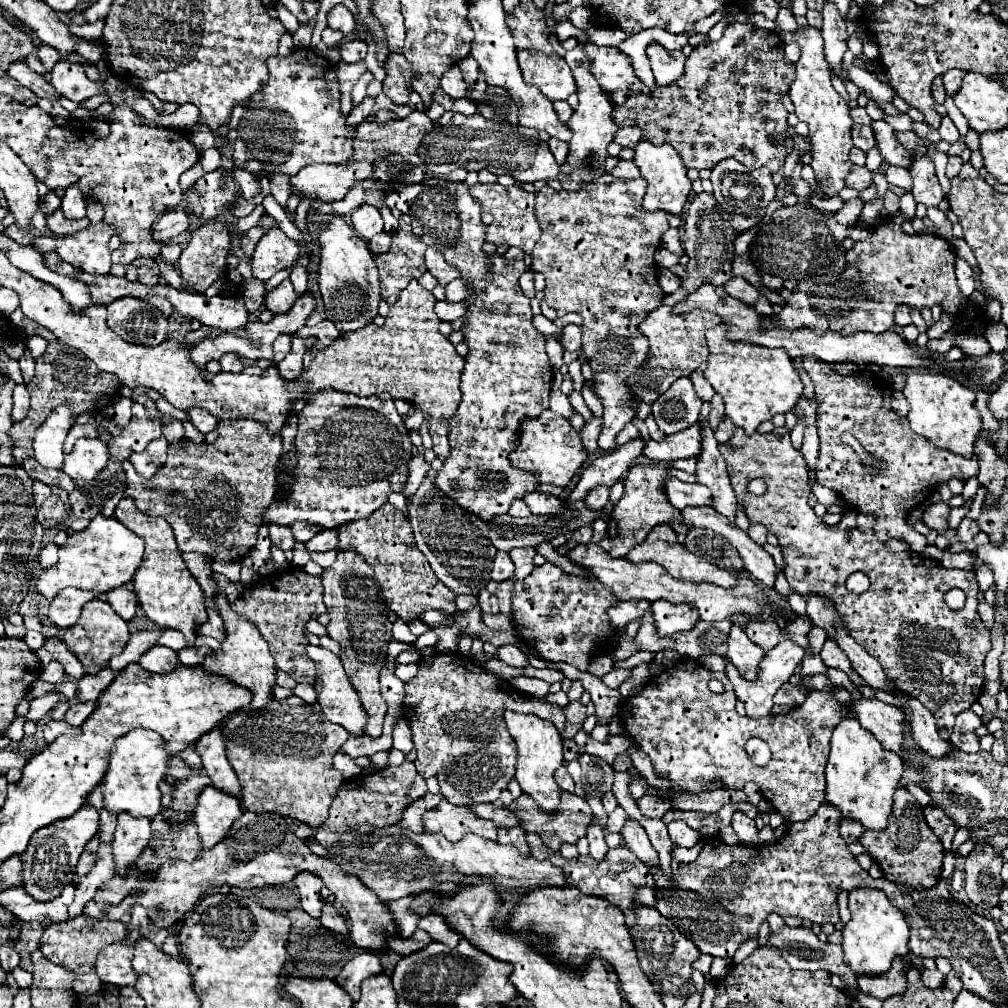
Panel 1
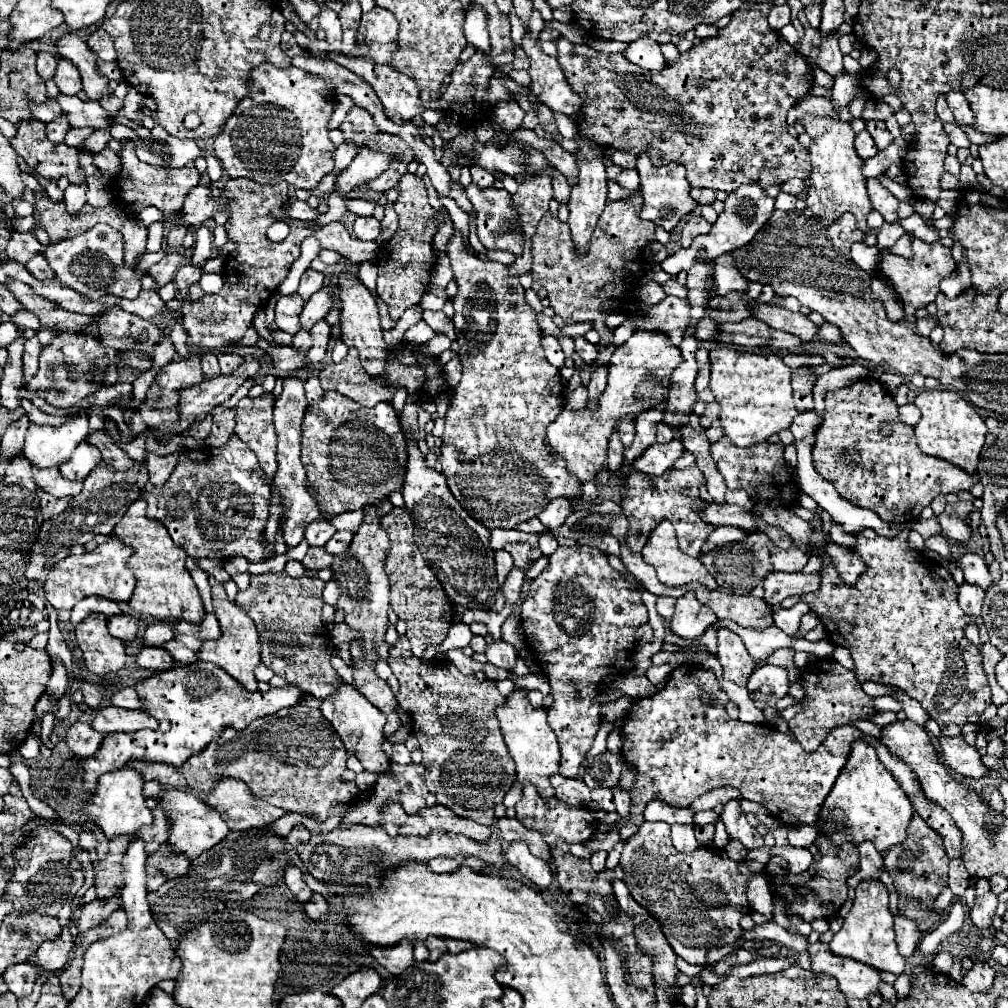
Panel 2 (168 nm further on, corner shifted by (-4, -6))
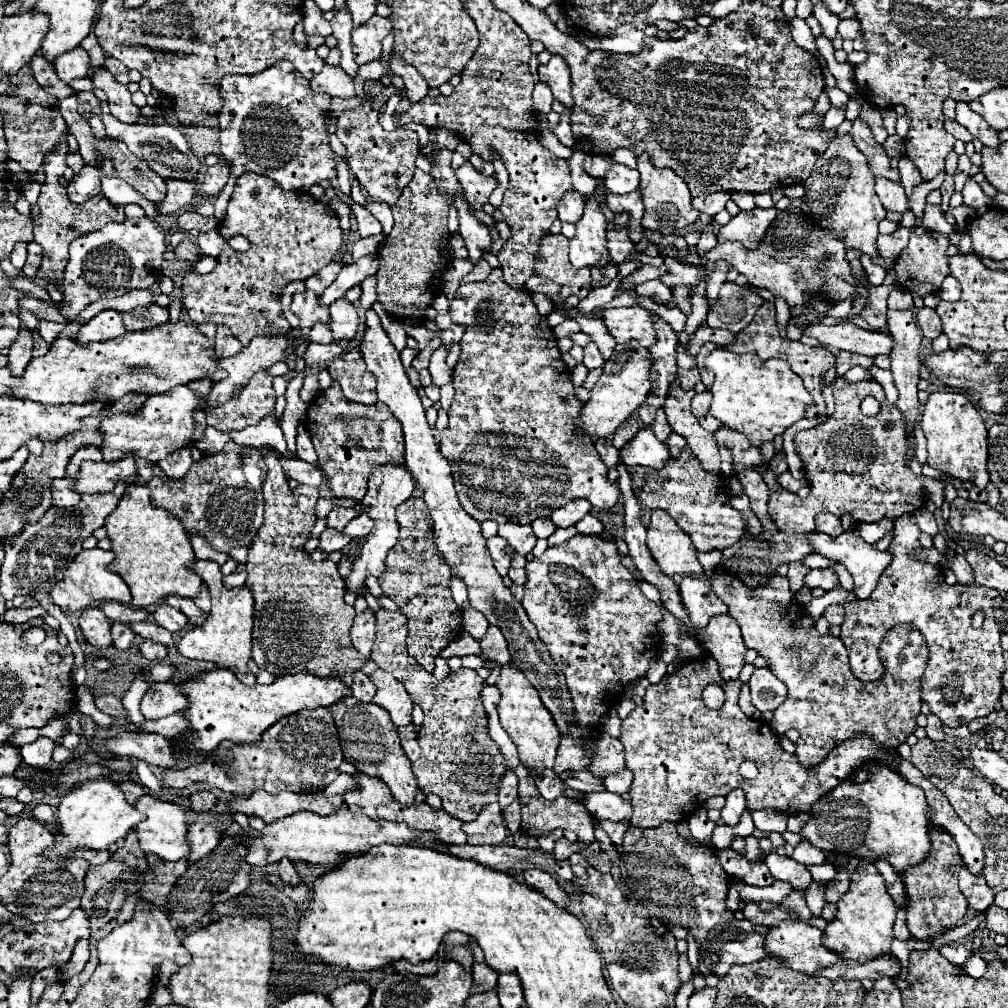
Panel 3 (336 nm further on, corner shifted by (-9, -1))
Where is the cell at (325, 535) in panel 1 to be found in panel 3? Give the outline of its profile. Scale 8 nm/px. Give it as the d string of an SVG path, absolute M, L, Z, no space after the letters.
M358 514L358 518L348 522L348 526L342 530L342 534L350 536L350 538L360 538L360 536L366 536L372 530L372 526L374 526L374 522L368 514Z

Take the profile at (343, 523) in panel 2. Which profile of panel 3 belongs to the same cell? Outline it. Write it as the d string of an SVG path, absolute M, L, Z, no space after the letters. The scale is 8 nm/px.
M280 456L282 460L282 468L284 468L284 474L290 476L292 480L300 482L300 484L308 484L308 486L314 486L314 488L320 488L324 478L322 478L322 472L320 468L316 468L314 464L310 462L304 462L300 458L292 458L292 460L286 460L284 456Z

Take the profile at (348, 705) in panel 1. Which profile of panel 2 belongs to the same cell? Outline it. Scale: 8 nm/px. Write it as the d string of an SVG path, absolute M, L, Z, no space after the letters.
M343 683L335 695L321 701L321 713L337 731L347 753L355 755L361 761L365 771L387 773L391 769L391 759L383 751L383 741L385 741L383 727L385 727L387 719L377 707L373 707L369 701L365 701L365 697L355 687L349 687Z

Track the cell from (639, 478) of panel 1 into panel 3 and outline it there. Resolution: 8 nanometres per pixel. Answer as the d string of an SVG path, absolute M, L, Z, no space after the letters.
M684 448L684 454L680 458L672 458L662 470L652 470L644 466L632 466L628 470L632 474L634 490L642 506L640 518L644 526L650 520L650 512L661 508L690 536L698 552L708 552L714 548L724 550L744 536L740 512L728 504L726 480L708 474L688 448Z

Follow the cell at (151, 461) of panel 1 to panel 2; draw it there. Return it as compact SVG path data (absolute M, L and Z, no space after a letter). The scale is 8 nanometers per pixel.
M147 453L147 469L149 469L149 481L153 485L163 485L169 475L173 473L173 469L177 467L179 463L179 453L173 453L173 455L165 455L165 457L159 457L159 455L153 455L153 453Z

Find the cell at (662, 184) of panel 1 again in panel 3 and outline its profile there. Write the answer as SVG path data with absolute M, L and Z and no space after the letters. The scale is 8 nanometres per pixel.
M642 154L638 156L638 172L640 172L640 192L644 198L644 206L646 206L646 212L642 216L642 226L646 230L656 230L660 234L676 234L688 224L696 222L700 212L692 208L692 194L688 186L682 182L682 178L674 174L674 170L656 168L650 162L648 154Z

